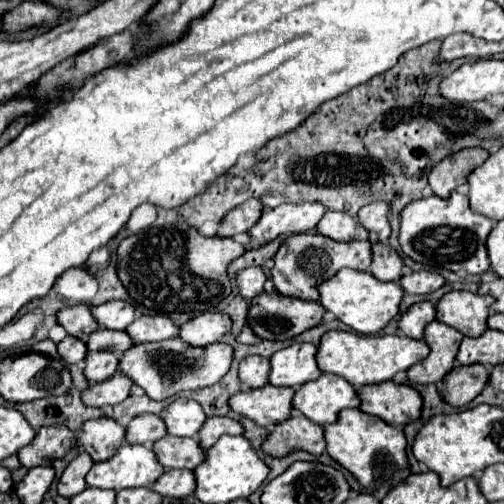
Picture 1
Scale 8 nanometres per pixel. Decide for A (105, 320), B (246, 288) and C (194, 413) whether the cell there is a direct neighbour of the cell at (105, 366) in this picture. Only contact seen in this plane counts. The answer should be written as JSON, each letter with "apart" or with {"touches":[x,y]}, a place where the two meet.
{"A":"apart","B":"apart","C":"apart"}

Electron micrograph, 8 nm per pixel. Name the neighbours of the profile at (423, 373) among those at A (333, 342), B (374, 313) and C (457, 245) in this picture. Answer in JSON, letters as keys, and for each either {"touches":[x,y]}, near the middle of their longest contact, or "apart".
{"A":{"touches":[424,358]},"B":"apart","C":"apart"}

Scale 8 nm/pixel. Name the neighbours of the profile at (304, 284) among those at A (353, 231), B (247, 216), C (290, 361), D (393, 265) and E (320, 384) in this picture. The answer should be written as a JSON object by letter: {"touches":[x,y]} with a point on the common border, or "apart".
{"A":{"touches":[339,240]},"B":"apart","C":"apart","D":{"touches":[371,256]},"E":"apart"}

